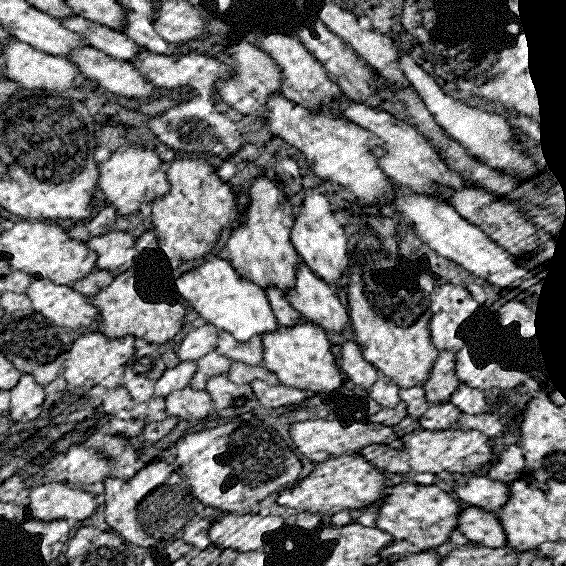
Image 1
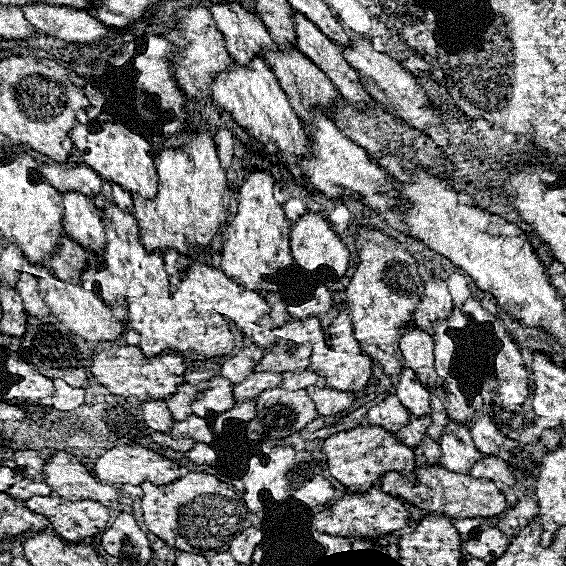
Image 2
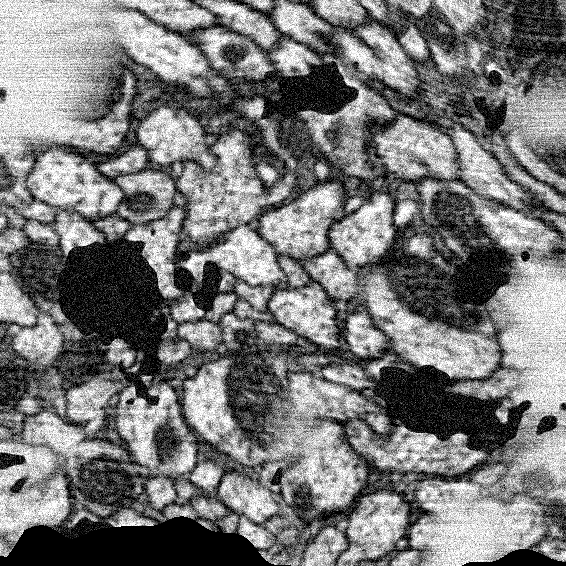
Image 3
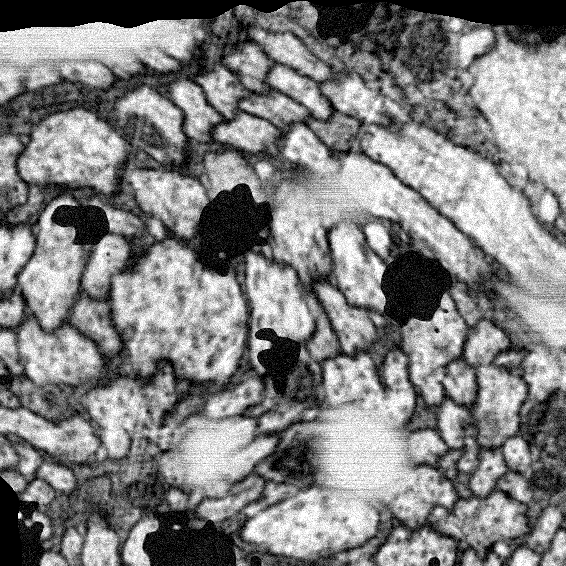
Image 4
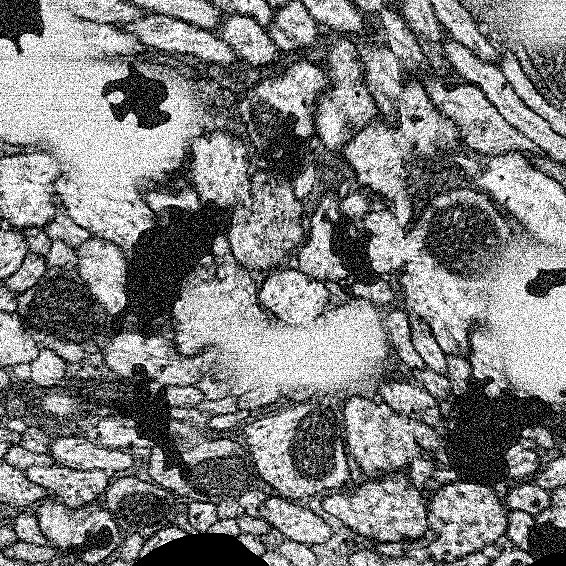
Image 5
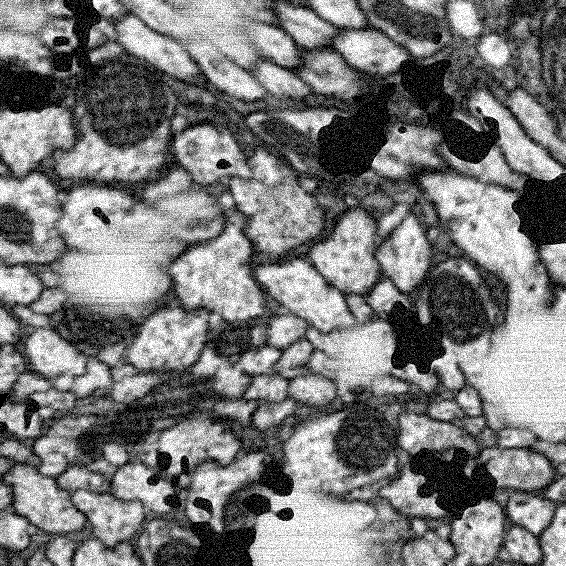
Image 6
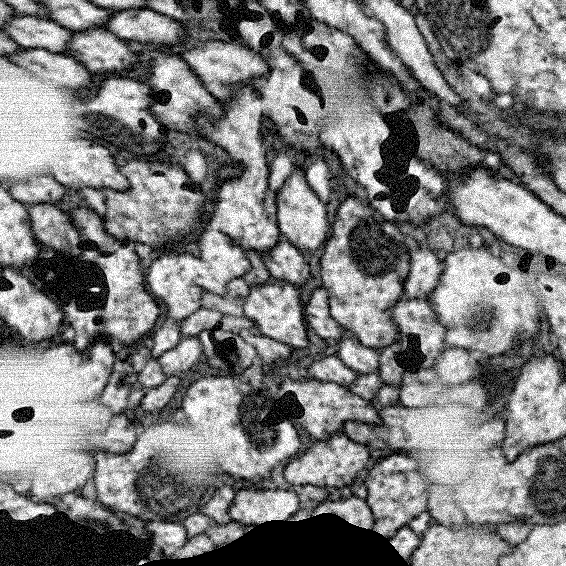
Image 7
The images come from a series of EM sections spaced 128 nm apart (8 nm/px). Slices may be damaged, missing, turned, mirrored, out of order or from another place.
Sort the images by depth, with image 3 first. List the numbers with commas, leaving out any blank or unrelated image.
3, 6, 1, 5, 7, 2, 4

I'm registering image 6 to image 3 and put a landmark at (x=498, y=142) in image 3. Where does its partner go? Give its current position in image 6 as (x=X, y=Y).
(x=530, y=139)

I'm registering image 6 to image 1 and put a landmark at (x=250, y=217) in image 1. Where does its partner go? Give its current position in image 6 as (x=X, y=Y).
(x=329, y=223)

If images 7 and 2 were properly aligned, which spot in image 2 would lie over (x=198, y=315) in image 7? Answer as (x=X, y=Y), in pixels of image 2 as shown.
(x=262, y=384)

